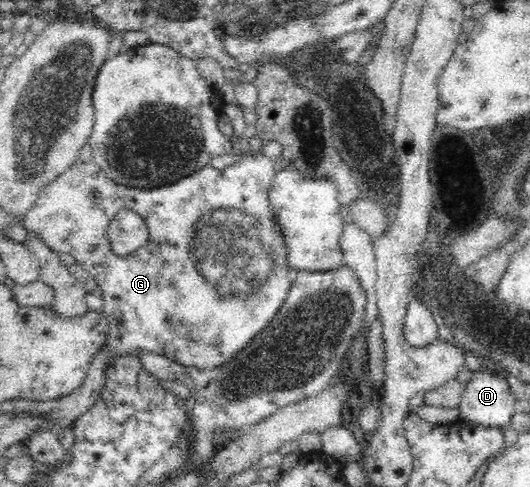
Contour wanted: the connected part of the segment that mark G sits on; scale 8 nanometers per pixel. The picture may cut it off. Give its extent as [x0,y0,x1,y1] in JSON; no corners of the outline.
[23,152,294,369]

